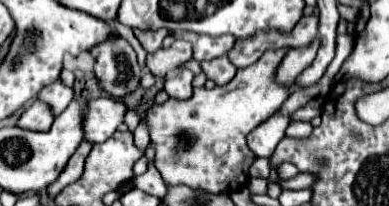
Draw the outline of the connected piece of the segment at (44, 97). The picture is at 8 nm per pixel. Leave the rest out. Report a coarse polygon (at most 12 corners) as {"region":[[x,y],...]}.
{"region":[[53,82],[37,98],[53,110],[61,112],[73,100],[73,90],[63,82]]}

